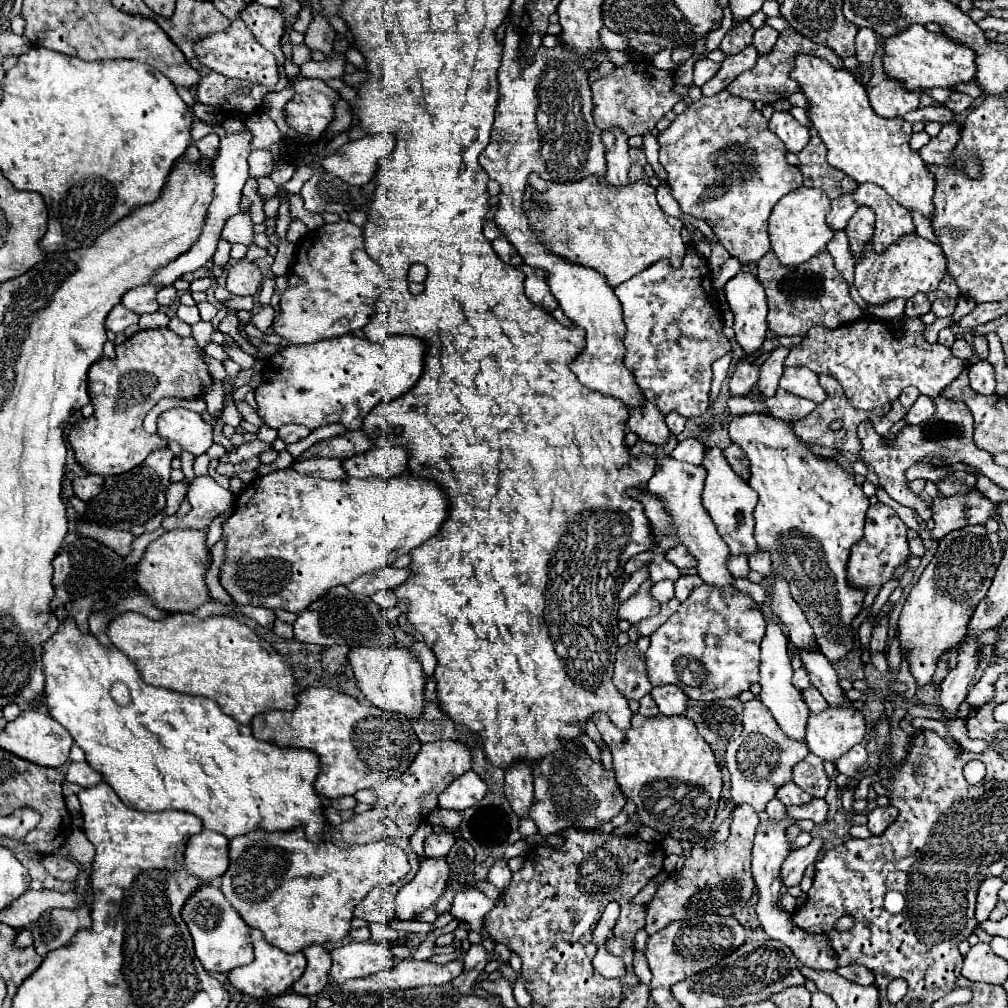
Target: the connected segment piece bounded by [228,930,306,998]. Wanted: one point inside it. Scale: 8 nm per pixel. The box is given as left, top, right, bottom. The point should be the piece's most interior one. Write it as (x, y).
(272, 972)

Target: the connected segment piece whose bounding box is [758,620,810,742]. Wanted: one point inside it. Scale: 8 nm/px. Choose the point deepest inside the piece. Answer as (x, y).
(785, 702)

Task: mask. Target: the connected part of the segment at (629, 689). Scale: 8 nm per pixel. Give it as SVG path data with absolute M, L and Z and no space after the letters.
M628 642L616 652L616 670L612 680L628 700L640 700L650 694L652 684L646 680L646 664L634 642Z

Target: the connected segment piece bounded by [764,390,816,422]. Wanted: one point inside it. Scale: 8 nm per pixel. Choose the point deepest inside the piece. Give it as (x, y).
(783, 406)

